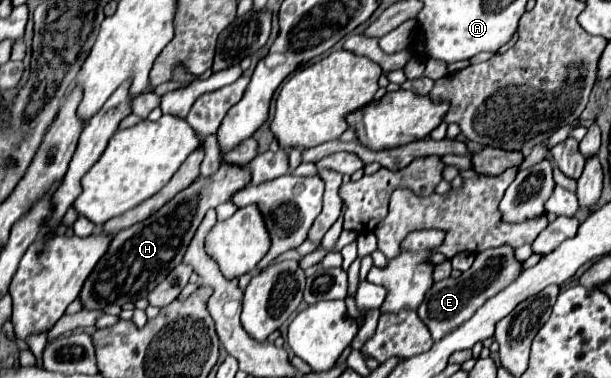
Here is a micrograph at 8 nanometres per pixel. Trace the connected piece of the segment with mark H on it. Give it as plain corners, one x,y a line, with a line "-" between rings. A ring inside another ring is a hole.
224,165
220,167
220,171
216,171
210,177
198,177
190,187
186,187
184,191
180,191
172,201
168,201
162,209
158,209
152,217
144,219
142,223
132,225
126,231
120,231
118,235
114,235
108,251
104,253
104,257
96,263
94,271
88,275
88,279
84,281
84,287
80,291
80,301
84,309
106,309
108,305
124,305
124,303
134,303
142,297
148,297
148,293
166,279
166,275
170,273
170,269
178,267
182,263
182,257
200,225
200,221
204,219
206,211
212,207
218,207
220,203
230,201
230,197
238,191
244,189
250,183
250,173
244,169
238,169
236,165

